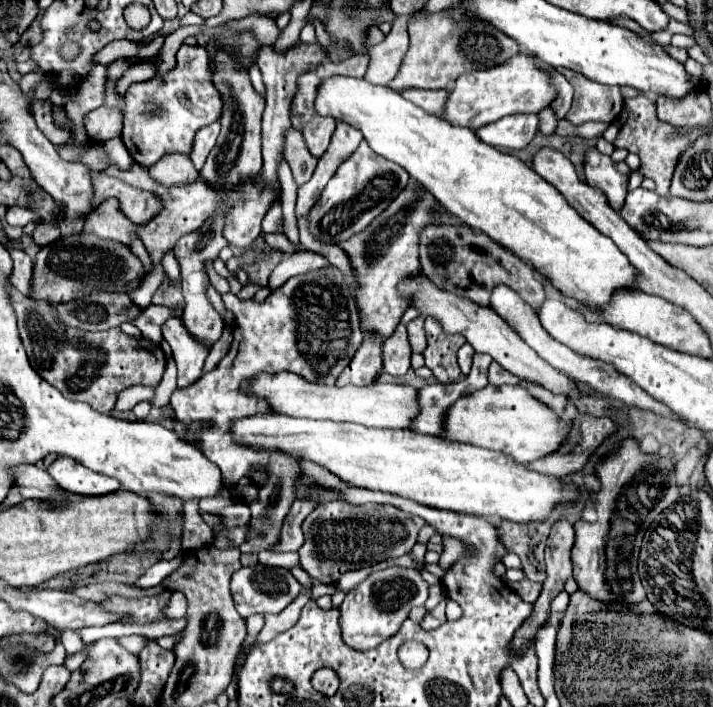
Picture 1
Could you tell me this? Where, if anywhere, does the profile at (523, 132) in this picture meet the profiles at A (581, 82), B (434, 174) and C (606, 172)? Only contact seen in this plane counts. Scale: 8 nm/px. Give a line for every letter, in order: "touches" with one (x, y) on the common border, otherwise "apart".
A: apart
B: touches (491, 145)
C: apart

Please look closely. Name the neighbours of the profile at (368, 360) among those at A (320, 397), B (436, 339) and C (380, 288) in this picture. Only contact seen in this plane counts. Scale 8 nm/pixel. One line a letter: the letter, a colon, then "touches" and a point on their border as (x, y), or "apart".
A: touches (355, 384)
B: apart
C: touches (376, 332)

